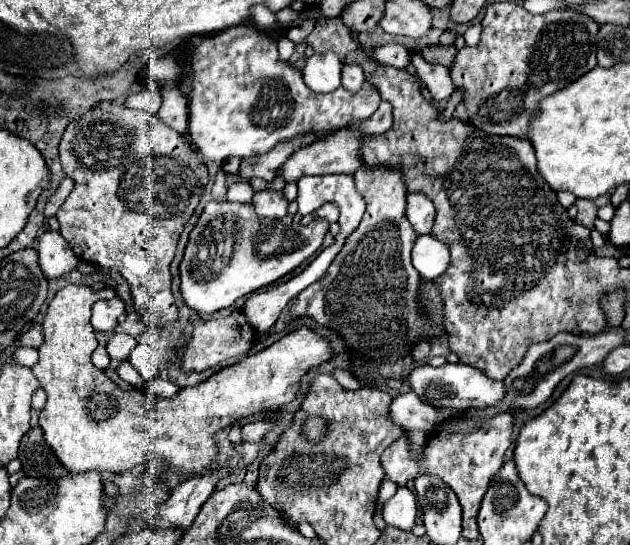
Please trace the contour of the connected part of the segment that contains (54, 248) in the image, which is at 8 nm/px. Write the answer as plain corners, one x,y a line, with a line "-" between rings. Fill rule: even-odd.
45,231
39,237
39,265
47,277
61,277
77,267
79,259
69,243
57,231

